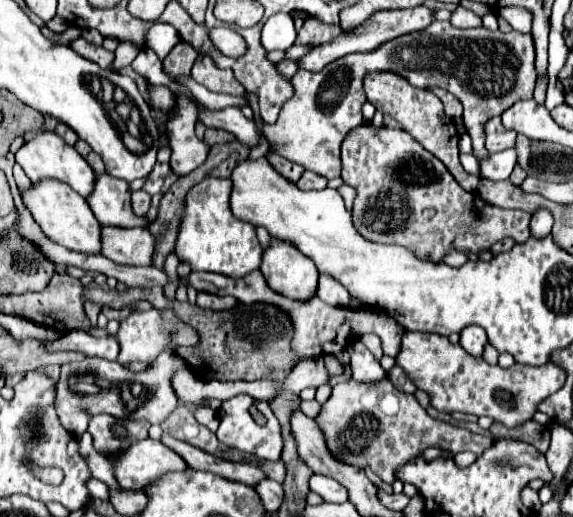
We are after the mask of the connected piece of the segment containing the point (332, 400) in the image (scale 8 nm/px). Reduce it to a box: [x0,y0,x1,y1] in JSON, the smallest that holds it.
[315,380,493,484]

